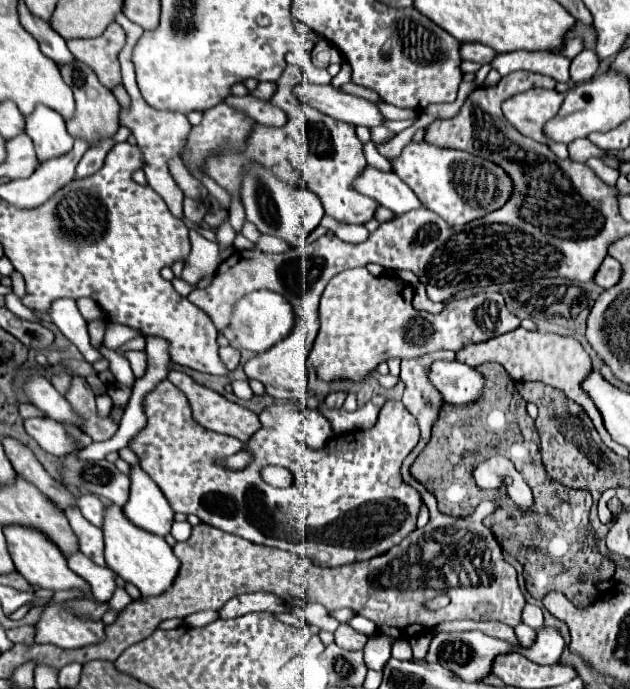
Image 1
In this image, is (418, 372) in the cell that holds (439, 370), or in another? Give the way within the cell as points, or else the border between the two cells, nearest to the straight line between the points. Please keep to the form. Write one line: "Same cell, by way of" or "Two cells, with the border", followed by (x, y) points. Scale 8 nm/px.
Two cells, with the border (445, 402), (441, 393), (437, 392), (436, 388), (433, 388), (432, 383), (428, 379), (429, 366), (437, 360), (455, 360)

